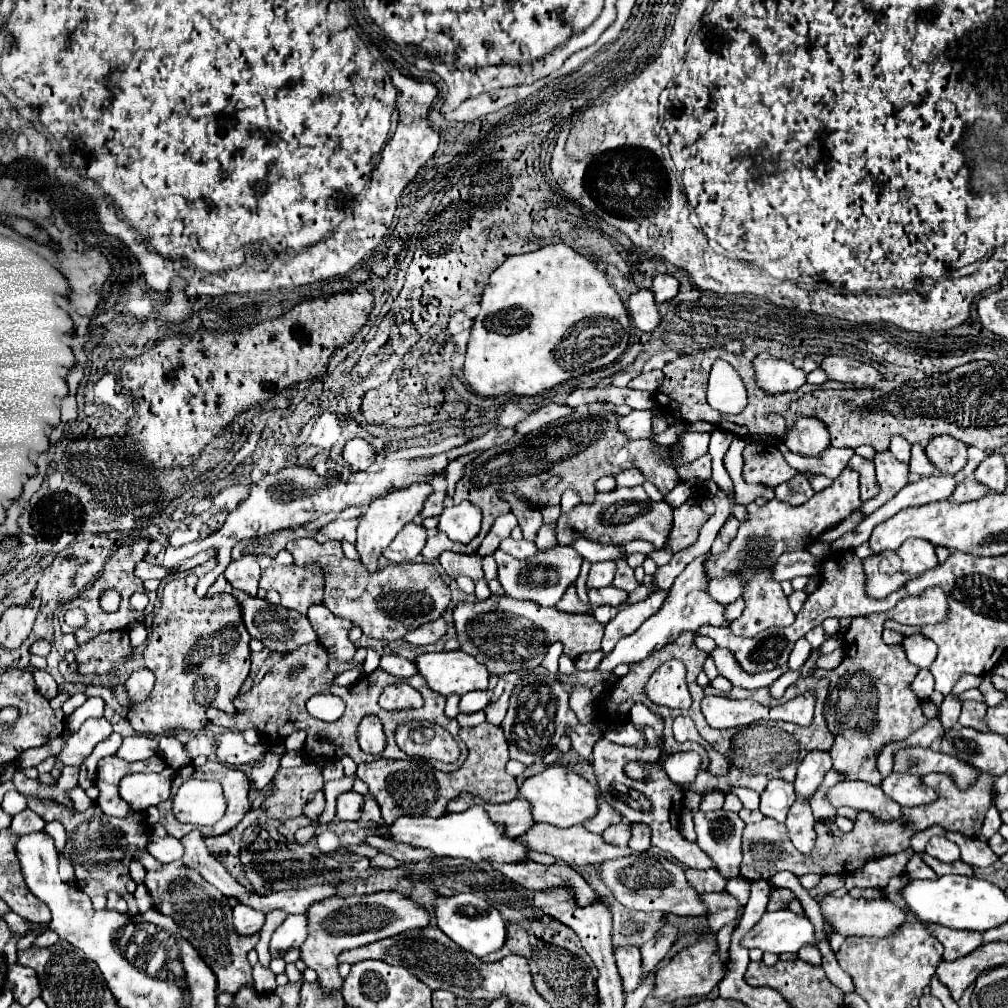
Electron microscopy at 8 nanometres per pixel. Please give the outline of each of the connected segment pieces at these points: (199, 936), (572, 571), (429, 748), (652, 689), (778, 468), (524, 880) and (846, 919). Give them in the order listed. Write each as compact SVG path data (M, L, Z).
M147 850L137 852L137 860L145 866L145 886L151 892L155 908L175 918L175 922L181 928L181 936L187 938L197 948L205 964L217 976L219 990L235 994L243 986L253 986L247 952L255 948L255 944L259 942L259 934L241 936L237 934L237 930L233 930L233 908L229 906L227 896L223 896L215 886L209 886L209 882L205 882L199 874L195 874L195 882L193 882L189 878L191 874L187 872L181 860L171 864L161 864Z
M553 546L549 550L539 550L525 560L517 560L503 550L497 550L495 562L499 566L499 584L509 598L533 600L541 606L555 606L561 600L561 580L577 580L579 562L583 562L583 558L571 546Z
M399 724L395 730L395 740L397 746L401 746L403 752L407 752L409 756L421 756L421 758L431 758L431 760L439 760L439 762L455 762L459 758L459 744L455 742L455 738L441 726L437 726L435 738L429 744L415 744L409 738L409 730L411 724Z
M677 660L661 664L647 682L645 692L651 698L651 702L659 706L681 710L691 706L691 694L685 682L685 666Z
M749 442L743 450L743 462L743 478L749 484L775 488L797 474L787 466L779 448L769 442Z
M521 862L521 864L493 864L495 870L501 870L513 882L529 888L529 890L547 890L547 888L569 888L573 890L573 900L577 906L587 906L597 900L597 894L591 886L577 874L573 868L563 862L555 862L551 866Z
M849 894L843 898L833 898L827 896L821 900L821 912L823 912L823 920L833 924L837 928L839 934L843 936L877 936L877 938L885 938L889 934L893 934L893 930L897 930L897 926L901 926L901 922L905 922L905 912L901 908L897 908L891 900L881 898L881 900L865 900L865 898L851 898Z

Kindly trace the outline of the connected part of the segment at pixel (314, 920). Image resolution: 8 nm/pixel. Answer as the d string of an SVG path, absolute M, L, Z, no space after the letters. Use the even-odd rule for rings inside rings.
M377 892L371 896L331 896L323 902L317 902L307 912L309 918L309 938L301 944L301 958L307 968L317 972L319 986L323 992L333 994L341 990L343 978L339 976L337 956L343 950L359 948L389 936L397 936L407 930L429 926L429 914L417 906L413 900L397 892Z

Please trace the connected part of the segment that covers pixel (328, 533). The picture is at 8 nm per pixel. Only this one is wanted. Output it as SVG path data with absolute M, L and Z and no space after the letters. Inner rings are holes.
M333 520L315 534L315 540L321 544L329 540L347 540L355 544L357 538L355 530L357 530L357 520Z

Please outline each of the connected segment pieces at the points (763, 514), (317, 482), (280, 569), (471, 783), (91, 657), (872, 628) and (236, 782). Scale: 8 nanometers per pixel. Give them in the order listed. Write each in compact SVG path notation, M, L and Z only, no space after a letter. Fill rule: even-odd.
M845 468L829 488L825 488L823 492L817 492L809 502L801 506L791 506L779 500L771 500L763 508L757 504L747 506L749 520L741 522L737 536L729 544L729 550L719 556L711 554L709 560L705 562L709 578L741 574L747 580L747 588L743 594L747 604L745 612L741 614L741 618L733 620L731 624L731 630L737 636L751 638L771 626L789 626L795 620L795 614L791 612L787 604L787 596L781 590L781 584L771 580L771 566L783 552L809 548L825 530L845 520L847 514L857 510L859 506L861 506L859 474L857 470L849 470L849 468Z
M493 428L487 434L475 438L473 442L469 442L467 446L461 448L453 448L445 454L439 454L431 460L395 460L395 462L381 462L381 464L371 464L367 470L327 470L325 474L319 474L313 468L305 468L305 466L289 466L283 468L275 474L265 474L259 482L249 486L249 496L245 502L241 502L227 518L227 522L223 524L221 530L213 532L209 538L199 540L199 542L191 542L179 548L167 546L165 550L165 558L163 558L163 566L165 568L173 568L177 562L195 556L201 550L207 548L219 548L219 564L213 570L200 578L196 584L195 591L199 597L204 597L211 584L223 574L223 570L227 568L227 556L231 554L231 548L245 540L245 538L261 538L265 534L283 530L283 528L297 528L303 526L307 522L317 520L323 514L329 512L341 512L349 506L361 506L361 504L369 504L373 498L387 494L393 488L404 488L415 482L427 481L427 479L445 468L451 460L455 460L461 454L469 454L473 450L487 450L491 446L509 442L509 440L519 440L521 435L515 432L514 428ZM267 520L267 522L265 522Z
M317 564L269 566L263 570L259 586L265 590L277 590L285 608L305 616L309 606L323 602L325 576L323 568Z
M483 722L475 728L461 728L459 736L469 748L469 756L457 772L445 774L435 770L433 766L423 766L419 760L387 760L387 758L377 758L367 764L359 764L357 768L357 778L363 780L371 796L379 802L381 806L381 816L385 824L395 822L401 816L441 816L447 814L445 806L449 800L457 798L461 792L469 792L473 796L483 798L485 802L509 802L517 798L519 786L515 782L515 776L507 774L505 764L509 762L509 750L507 750L507 740L503 736L503 730L499 726L493 726L489 722Z
M125 630L105 632L75 650L81 674L105 674L127 662L131 656L129 634Z
M885 614L853 618L853 622L859 622L859 629L845 632L847 654L843 662L827 674L831 680L831 706L827 706L825 720L835 734L835 744L829 752L833 770L845 774L847 780L865 780L871 784L881 784L881 774L875 770L875 750L885 742L905 740L917 726L925 726L927 720L921 712L921 700L909 688L919 668L907 660L901 644L889 646L883 642L881 632L885 620Z
M209 762L209 764L205 764L205 768L207 766L213 766L213 778L217 774L217 780L223 786L223 792L227 796L227 814L223 816L221 822L217 822L209 830L205 830L205 834L221 836L221 834L229 832L231 828L235 828L241 822L241 818L249 812L249 808L251 808L251 802L249 802L251 786L249 786L249 778L237 768L231 768L231 766L221 764L221 762Z

